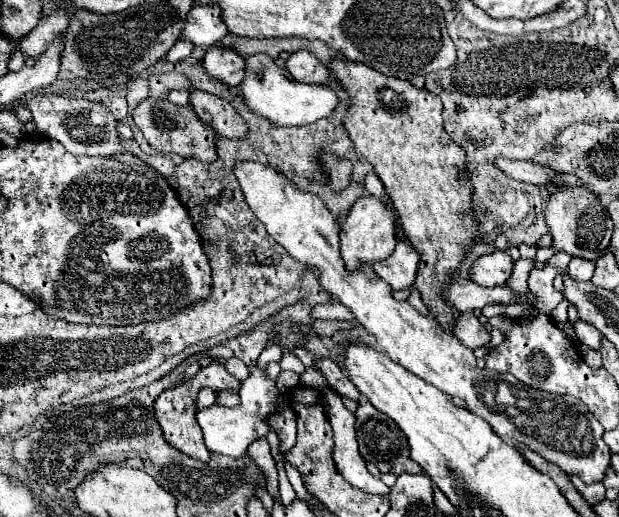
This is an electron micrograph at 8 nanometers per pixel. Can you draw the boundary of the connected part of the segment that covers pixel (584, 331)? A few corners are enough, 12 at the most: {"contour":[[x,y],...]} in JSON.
{"contour":[[585,320],[573,324],[577,338],[593,350],[599,348],[601,332]]}

